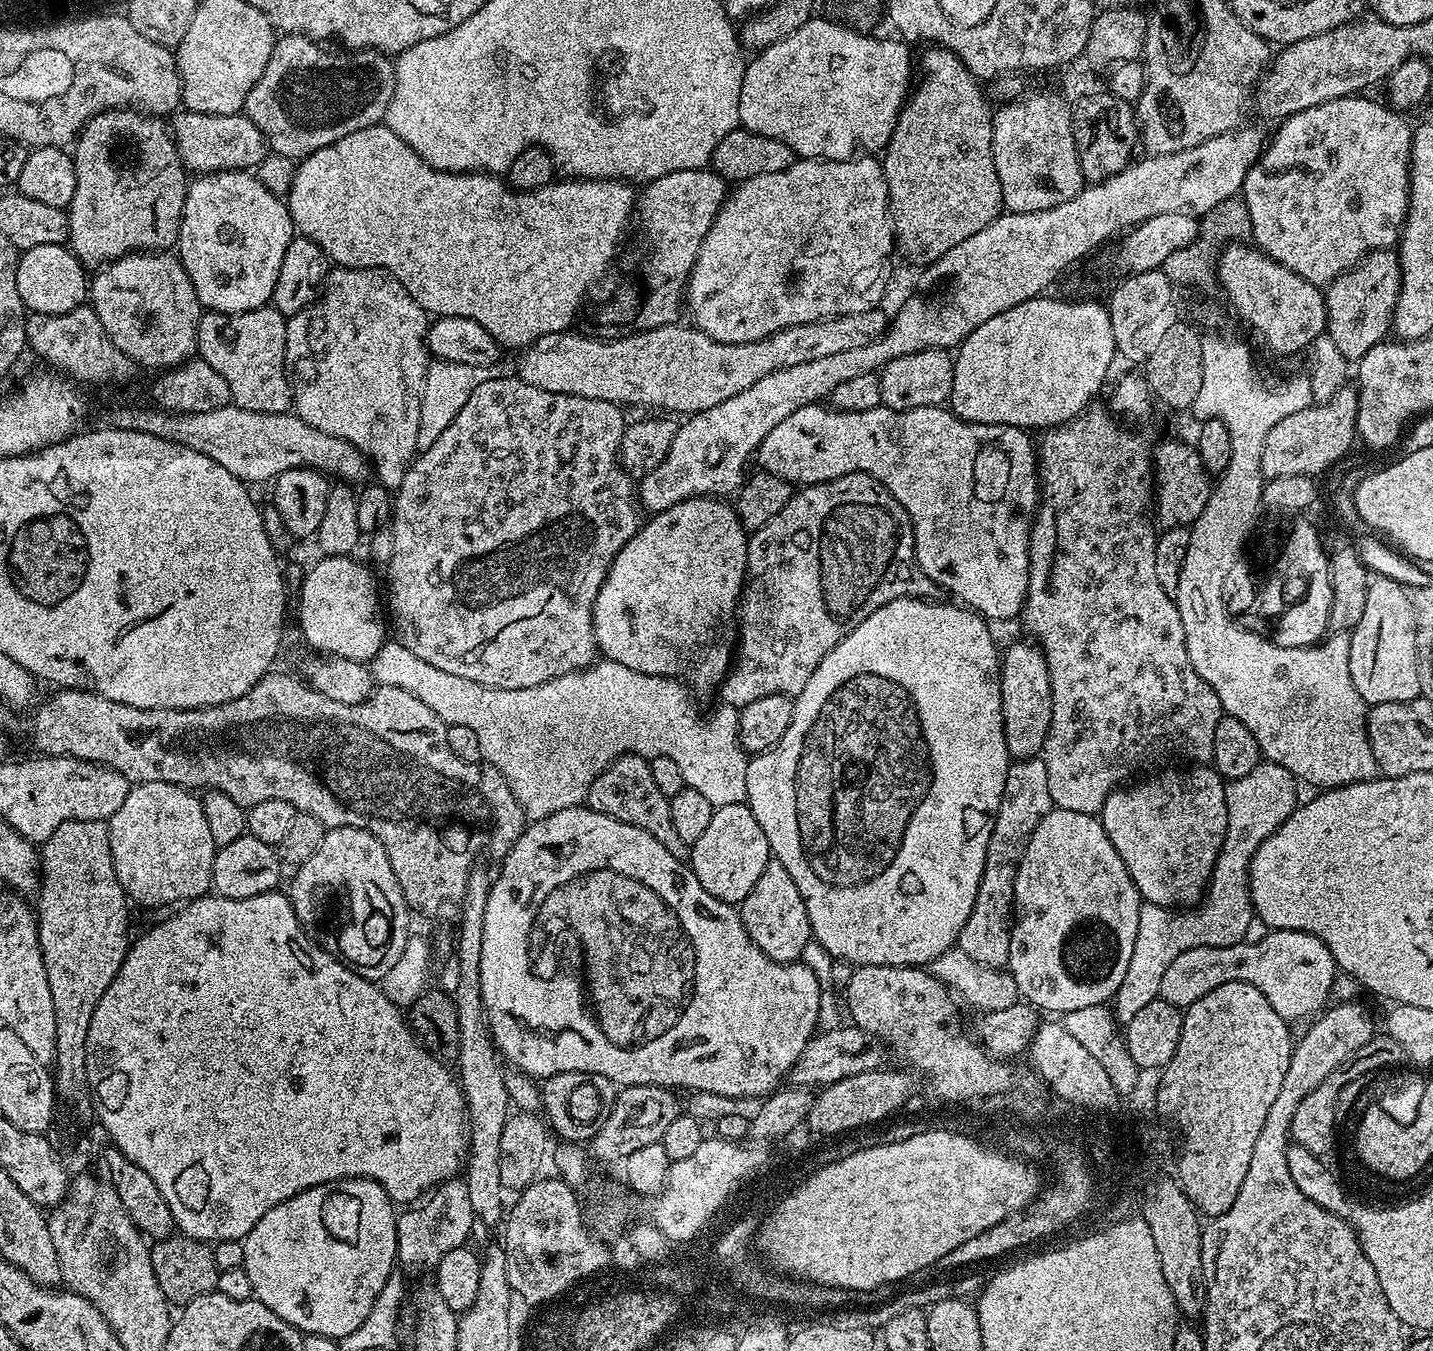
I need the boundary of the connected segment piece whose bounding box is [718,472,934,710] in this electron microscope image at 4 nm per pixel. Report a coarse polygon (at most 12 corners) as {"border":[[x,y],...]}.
{"border":[[855,472],[749,535],[739,710],[795,698],[874,610],[933,582]]}

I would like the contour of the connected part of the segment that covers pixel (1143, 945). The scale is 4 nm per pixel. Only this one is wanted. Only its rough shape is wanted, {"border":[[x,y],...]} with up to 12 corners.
{"border":[[1288,768],[1225,785],[1226,834],[1202,899],[1141,903],[1114,997],[1127,1026],[1182,950],[1234,946],[1254,915],[1252,855],[1298,806]]}

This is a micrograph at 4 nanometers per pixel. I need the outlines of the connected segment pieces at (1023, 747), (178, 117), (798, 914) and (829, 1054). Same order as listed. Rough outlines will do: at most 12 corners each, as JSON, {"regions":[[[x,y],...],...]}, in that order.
{"regions":[[[1035,643],[1005,647],[1002,726],[1012,760],[1043,753],[1050,670]],[[180,110],[170,128],[192,174],[255,170],[270,155],[240,112]],[[769,859],[738,905],[746,934],[779,964],[813,939],[806,902]],[[855,1026],[817,1031],[794,1062],[795,1087],[877,1071],[885,1045]]]}

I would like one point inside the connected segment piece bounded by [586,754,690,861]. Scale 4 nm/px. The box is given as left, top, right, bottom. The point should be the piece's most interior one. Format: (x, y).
(625, 791)

